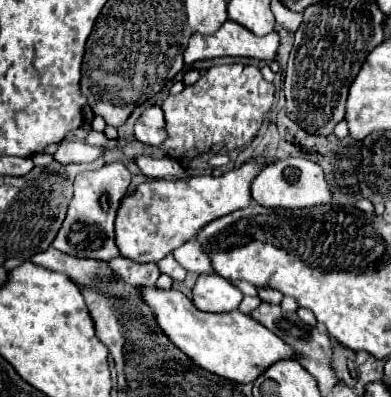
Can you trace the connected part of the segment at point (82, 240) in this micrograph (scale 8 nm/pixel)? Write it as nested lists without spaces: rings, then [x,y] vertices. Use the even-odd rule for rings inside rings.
[[[119,161],[109,163],[99,171],[79,173],[75,177],[75,197],[69,203],[67,217],[53,241],[53,247],[73,257],[91,257],[101,261],[111,261],[113,257],[117,257],[119,249],[115,245],[113,221],[129,183],[131,183],[131,173]]]

